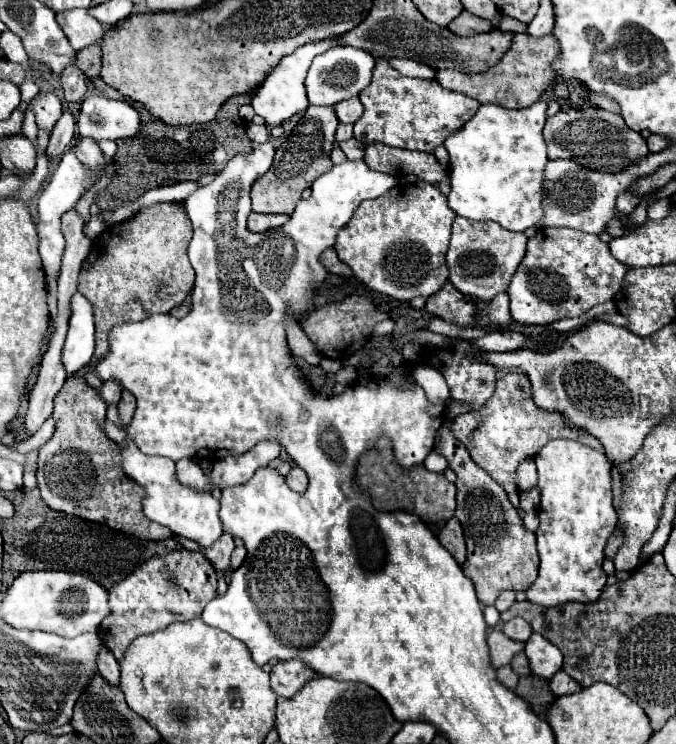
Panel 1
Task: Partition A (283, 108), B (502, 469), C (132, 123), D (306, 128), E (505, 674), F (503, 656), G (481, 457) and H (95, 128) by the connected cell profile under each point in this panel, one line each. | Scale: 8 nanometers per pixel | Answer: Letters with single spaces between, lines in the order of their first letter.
A
B G
C H
D
E
F

